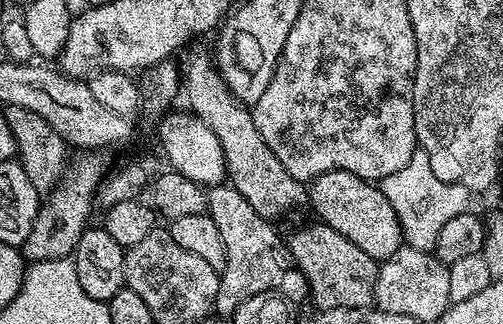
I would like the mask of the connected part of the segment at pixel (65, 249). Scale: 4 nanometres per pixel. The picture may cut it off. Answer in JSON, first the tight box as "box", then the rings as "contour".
{"box":[22,151,109,262],"contour":[[[80,151],[69,160],[59,183],[43,198],[34,227],[30,227],[30,235],[22,246],[23,256],[29,262],[71,258],[78,239],[82,239],[85,229],[89,228],[92,204],[97,204],[99,191],[109,172],[103,155],[100,151]]]}

